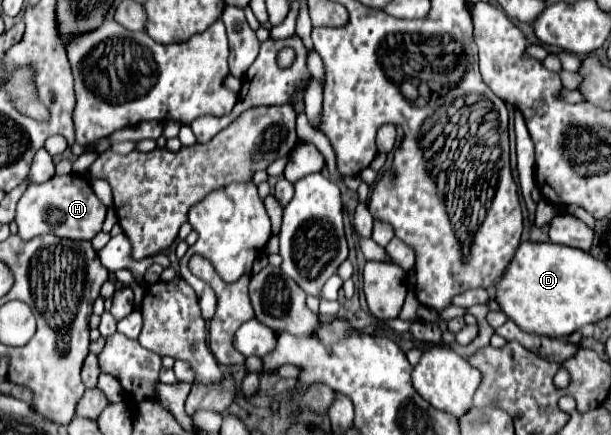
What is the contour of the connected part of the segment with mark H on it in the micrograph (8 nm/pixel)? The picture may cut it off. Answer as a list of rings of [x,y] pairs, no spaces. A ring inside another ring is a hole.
[[[76,172],[66,176],[52,176],[42,184],[30,184],[16,206],[18,236],[30,240],[42,234],[54,234],[68,240],[92,240],[106,218],[106,206],[96,198],[86,176]]]

